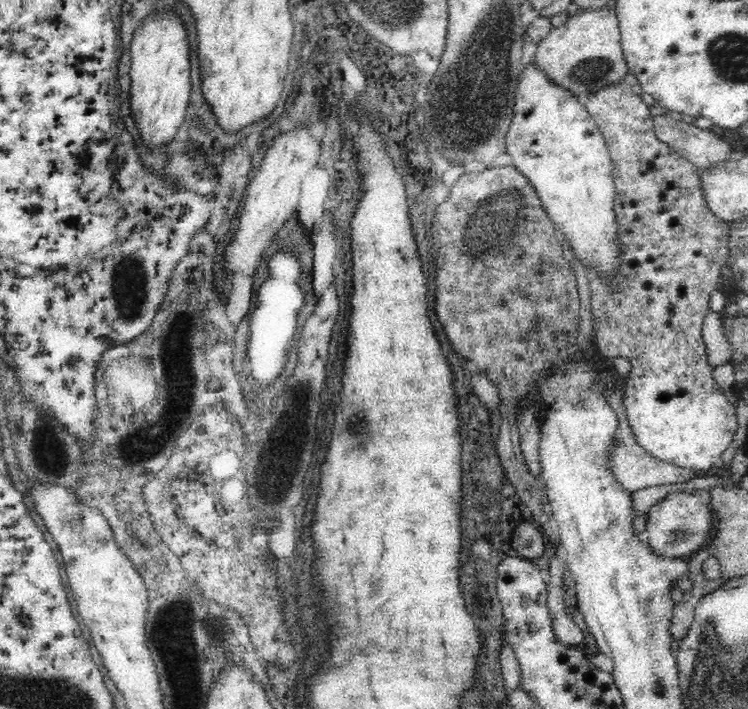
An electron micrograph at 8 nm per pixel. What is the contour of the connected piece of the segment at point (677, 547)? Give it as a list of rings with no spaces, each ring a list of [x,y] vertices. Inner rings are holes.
[[[710,490],[696,492],[674,492],[655,504],[647,513],[646,539],[653,552],[666,558],[685,558],[696,550],[701,550],[710,542],[712,534],[712,496]]]

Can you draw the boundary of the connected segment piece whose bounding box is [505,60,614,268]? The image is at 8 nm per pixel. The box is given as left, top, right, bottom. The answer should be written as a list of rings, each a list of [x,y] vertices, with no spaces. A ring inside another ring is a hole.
[[[534,60],[523,69],[515,87],[514,116],[505,138],[508,156],[537,190],[548,217],[558,226],[556,230],[561,241],[575,258],[580,262],[598,260],[598,264],[606,268],[606,264],[614,260],[614,200],[610,200],[610,196],[614,196],[614,177],[605,138],[583,99],[570,89],[550,81]]]

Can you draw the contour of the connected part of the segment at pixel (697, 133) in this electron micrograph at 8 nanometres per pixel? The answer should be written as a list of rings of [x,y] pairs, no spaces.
[[[669,114],[653,116],[655,135],[660,141],[701,171],[713,171],[730,160],[732,148],[713,130],[700,129],[685,118],[674,120]]]

